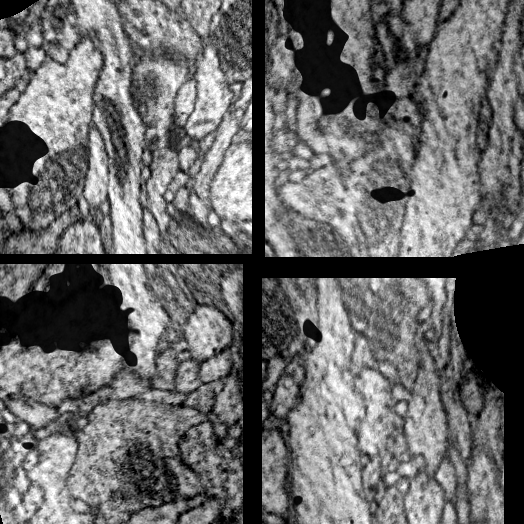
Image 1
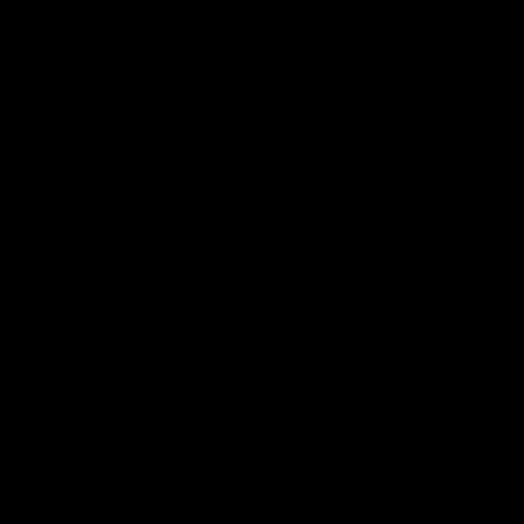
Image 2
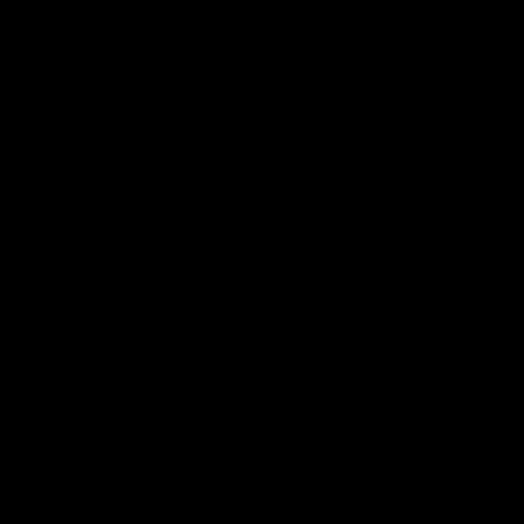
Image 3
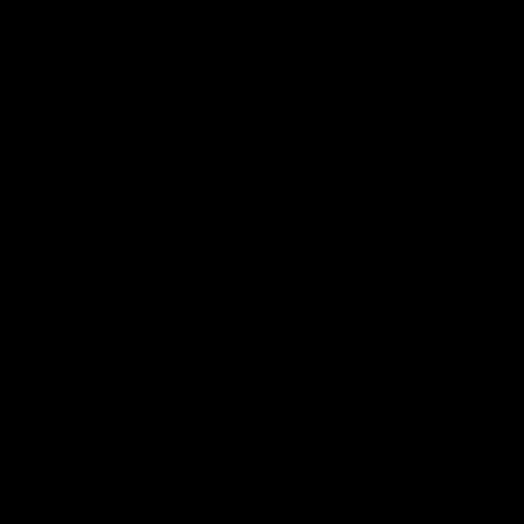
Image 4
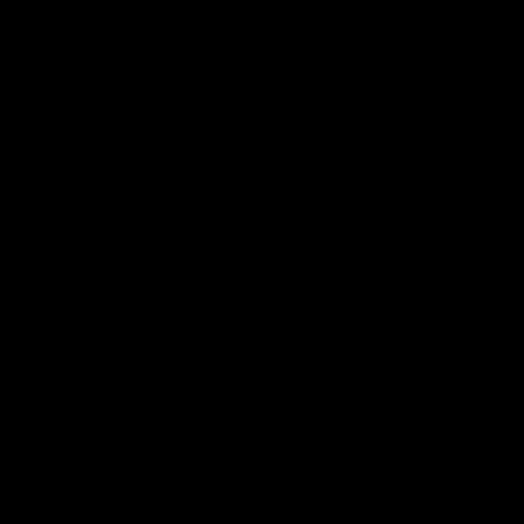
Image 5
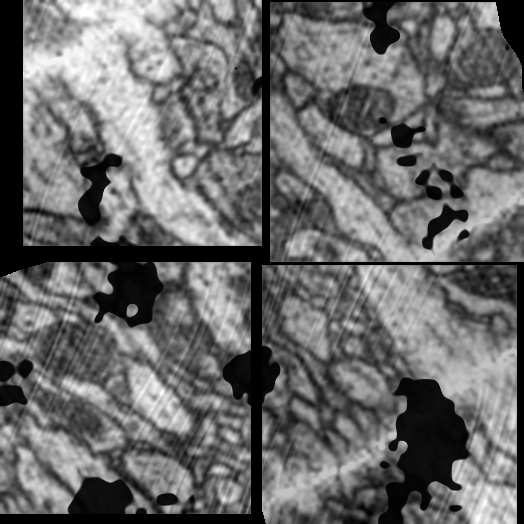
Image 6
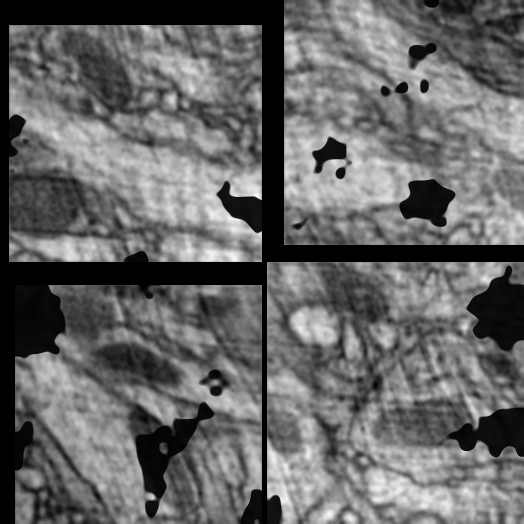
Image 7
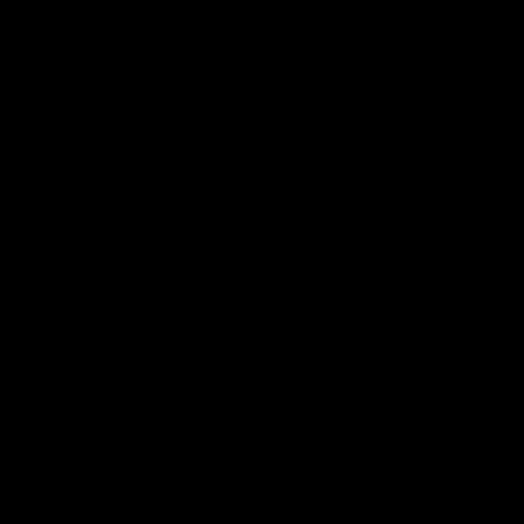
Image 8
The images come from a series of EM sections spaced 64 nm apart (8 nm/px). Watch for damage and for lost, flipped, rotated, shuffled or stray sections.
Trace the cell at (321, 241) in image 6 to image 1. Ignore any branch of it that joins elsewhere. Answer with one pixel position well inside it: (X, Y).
(208, 331)

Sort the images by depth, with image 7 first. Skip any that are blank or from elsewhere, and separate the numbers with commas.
7, 1, 6

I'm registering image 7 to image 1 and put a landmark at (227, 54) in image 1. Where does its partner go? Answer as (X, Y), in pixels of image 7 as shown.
(49, 229)

